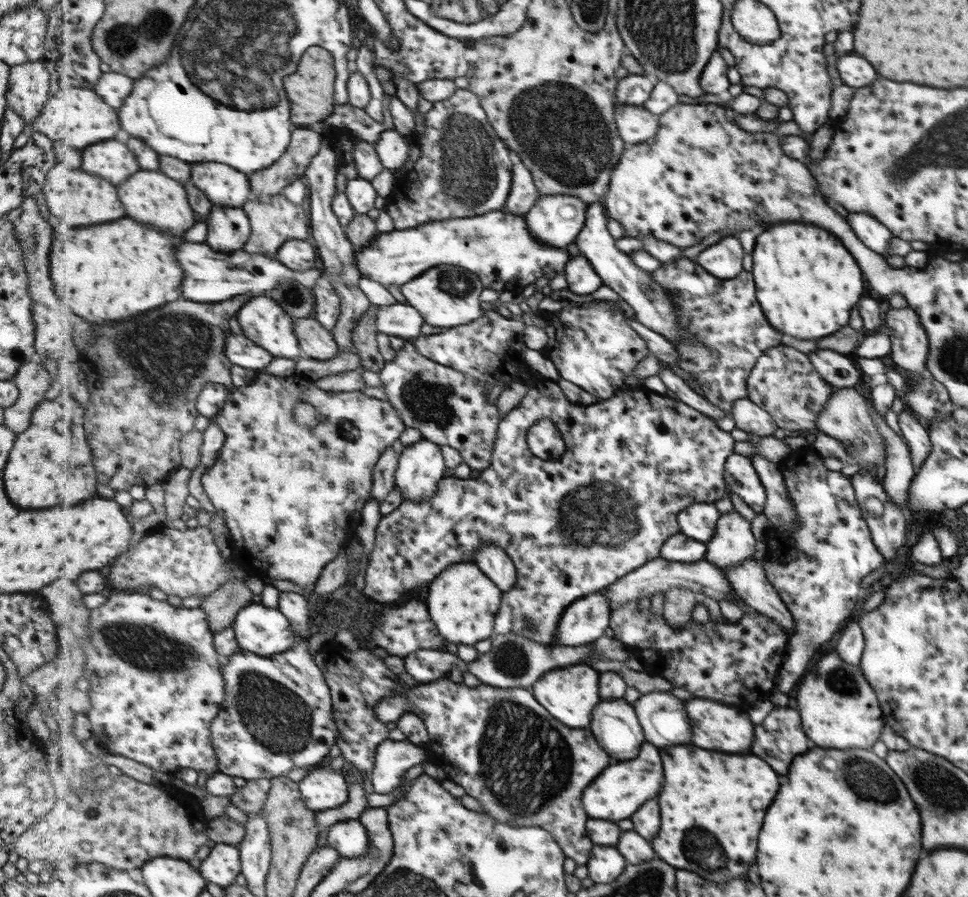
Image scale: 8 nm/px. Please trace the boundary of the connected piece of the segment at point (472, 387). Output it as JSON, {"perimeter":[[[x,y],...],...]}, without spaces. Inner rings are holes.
{"perimeter":[[[406,340],[404,347],[398,351],[398,355],[391,362],[387,362],[387,367],[380,373],[380,378],[383,382],[383,391],[391,404],[400,410],[401,418],[404,418],[407,427],[422,430],[424,438],[431,442],[460,450],[464,462],[471,469],[481,472],[492,465],[500,422],[505,414],[499,413],[495,401],[494,403],[487,401],[487,394],[490,392],[487,385],[479,383],[477,379],[461,373],[460,370],[427,358],[418,351],[413,340]]]}

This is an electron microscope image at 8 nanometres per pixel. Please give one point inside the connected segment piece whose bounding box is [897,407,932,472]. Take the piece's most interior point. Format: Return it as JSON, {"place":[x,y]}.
{"place":[914,435]}

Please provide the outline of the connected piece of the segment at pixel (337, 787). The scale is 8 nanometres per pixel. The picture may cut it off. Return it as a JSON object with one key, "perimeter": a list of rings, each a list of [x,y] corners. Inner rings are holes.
{"perimeter":[[[327,763],[309,769],[299,784],[301,798],[317,812],[339,808],[349,800],[347,778]]]}

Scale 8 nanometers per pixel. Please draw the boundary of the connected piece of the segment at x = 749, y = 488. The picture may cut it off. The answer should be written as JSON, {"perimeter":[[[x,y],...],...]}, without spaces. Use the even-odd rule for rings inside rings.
{"perimeter":[[[732,454],[726,461],[727,492],[735,493],[753,512],[762,512],[765,491],[750,458]]]}

